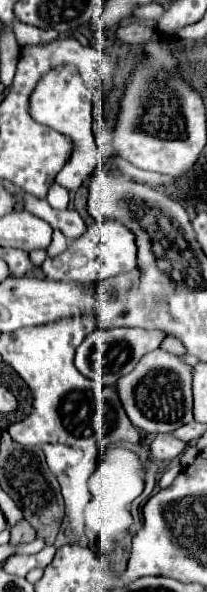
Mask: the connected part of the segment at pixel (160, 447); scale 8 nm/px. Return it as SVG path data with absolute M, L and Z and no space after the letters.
M157 434L151 442L151 460L173 460L185 450L185 442L173 438L173 434Z

